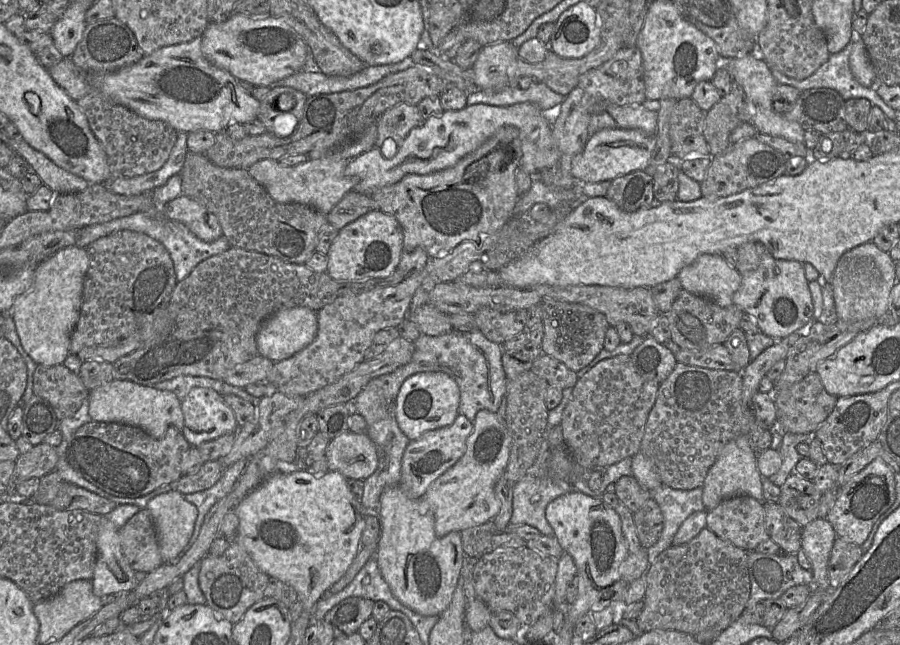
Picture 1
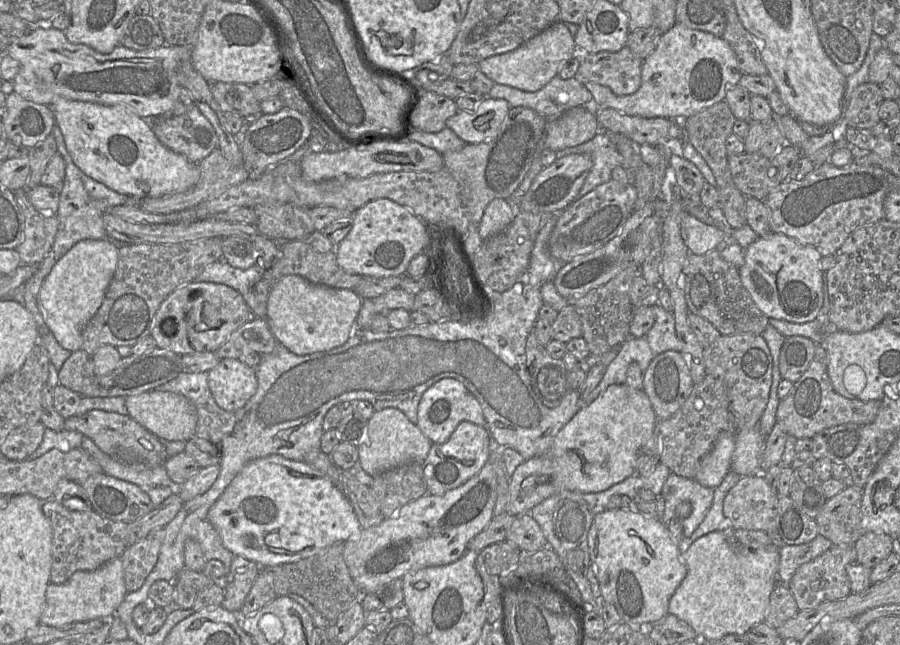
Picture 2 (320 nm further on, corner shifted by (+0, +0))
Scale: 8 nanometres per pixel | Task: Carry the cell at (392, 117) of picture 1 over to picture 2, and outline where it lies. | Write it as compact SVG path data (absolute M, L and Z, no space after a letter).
M421 92L419 104L412 114L414 131L440 132L446 127L447 120L458 111L455 100L432 92Z

